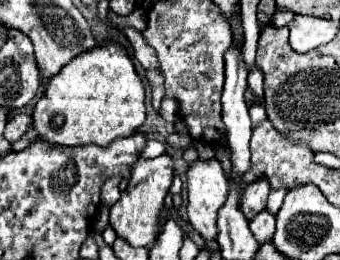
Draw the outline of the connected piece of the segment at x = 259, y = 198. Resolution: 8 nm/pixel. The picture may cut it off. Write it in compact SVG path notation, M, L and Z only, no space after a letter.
M264 175L246 185L246 195L242 197L242 213L246 215L246 219L252 219L254 213L260 213L266 207L268 193L270 193L270 183Z

